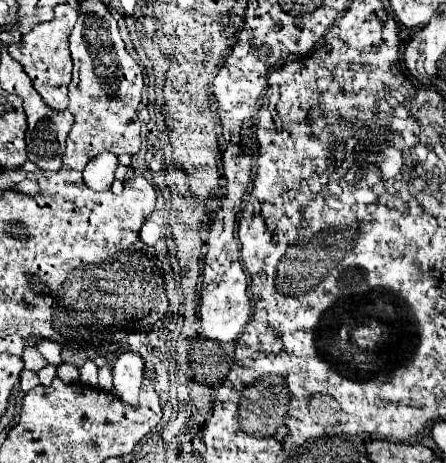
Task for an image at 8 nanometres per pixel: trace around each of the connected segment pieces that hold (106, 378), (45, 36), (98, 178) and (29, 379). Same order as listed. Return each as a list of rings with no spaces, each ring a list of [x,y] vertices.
[[[108,363],[98,369],[98,385],[104,391],[112,391],[112,367]]]
[[[68,3],[56,5],[54,19],[36,25],[32,33],[26,33],[18,43],[10,45],[10,55],[24,67],[26,75],[32,79],[34,89],[40,97],[48,103],[50,109],[64,111],[68,107],[68,83],[72,79],[72,59],[68,51],[68,35],[78,19],[78,9],[70,7]]]
[[[100,153],[82,171],[84,183],[96,191],[108,191],[114,181],[116,167],[118,167],[118,159],[114,153]]]
[[[22,371],[22,375],[20,375],[20,387],[22,387],[22,391],[30,391],[36,385],[38,385],[38,375],[32,373],[32,371]]]

